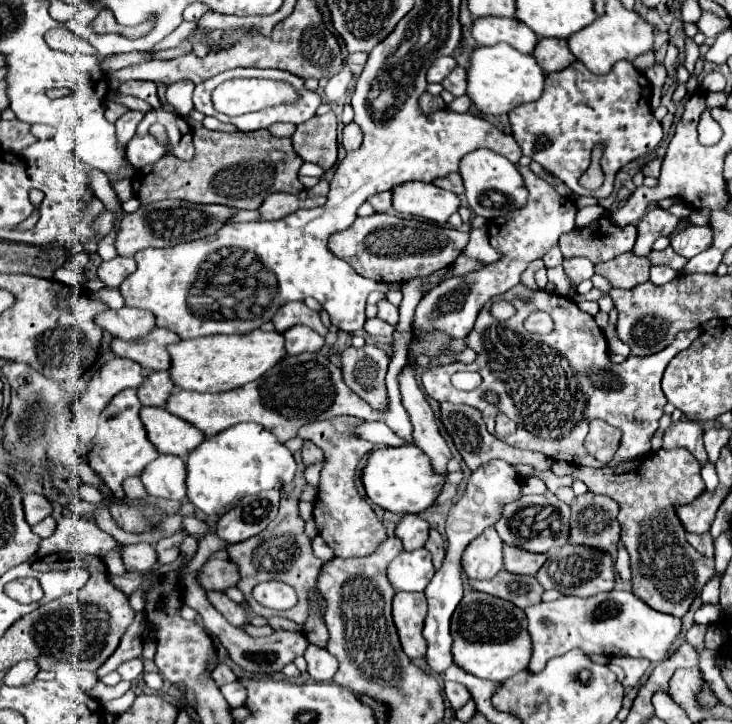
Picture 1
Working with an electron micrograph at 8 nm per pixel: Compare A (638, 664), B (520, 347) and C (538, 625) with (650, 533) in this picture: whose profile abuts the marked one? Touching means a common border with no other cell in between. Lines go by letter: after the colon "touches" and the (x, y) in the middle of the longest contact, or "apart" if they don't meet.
A: apart
B: touches (631, 457)
C: touches (654, 608)

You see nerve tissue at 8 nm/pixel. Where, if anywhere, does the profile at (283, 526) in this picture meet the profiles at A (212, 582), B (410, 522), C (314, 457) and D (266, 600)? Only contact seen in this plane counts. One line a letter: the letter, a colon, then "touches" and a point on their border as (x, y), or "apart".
A: touches (235, 567)
B: apart
C: apart
D: touches (271, 608)

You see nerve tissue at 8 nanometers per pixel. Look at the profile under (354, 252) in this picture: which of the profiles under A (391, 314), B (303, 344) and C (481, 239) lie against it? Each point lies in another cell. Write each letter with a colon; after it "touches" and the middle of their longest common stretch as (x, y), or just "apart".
A: apart
B: apart
C: touches (467, 244)

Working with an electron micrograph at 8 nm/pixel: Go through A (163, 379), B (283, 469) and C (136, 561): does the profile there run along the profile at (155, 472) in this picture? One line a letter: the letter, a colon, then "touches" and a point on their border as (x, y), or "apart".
A: apart
B: touches (186, 479)
C: apart

